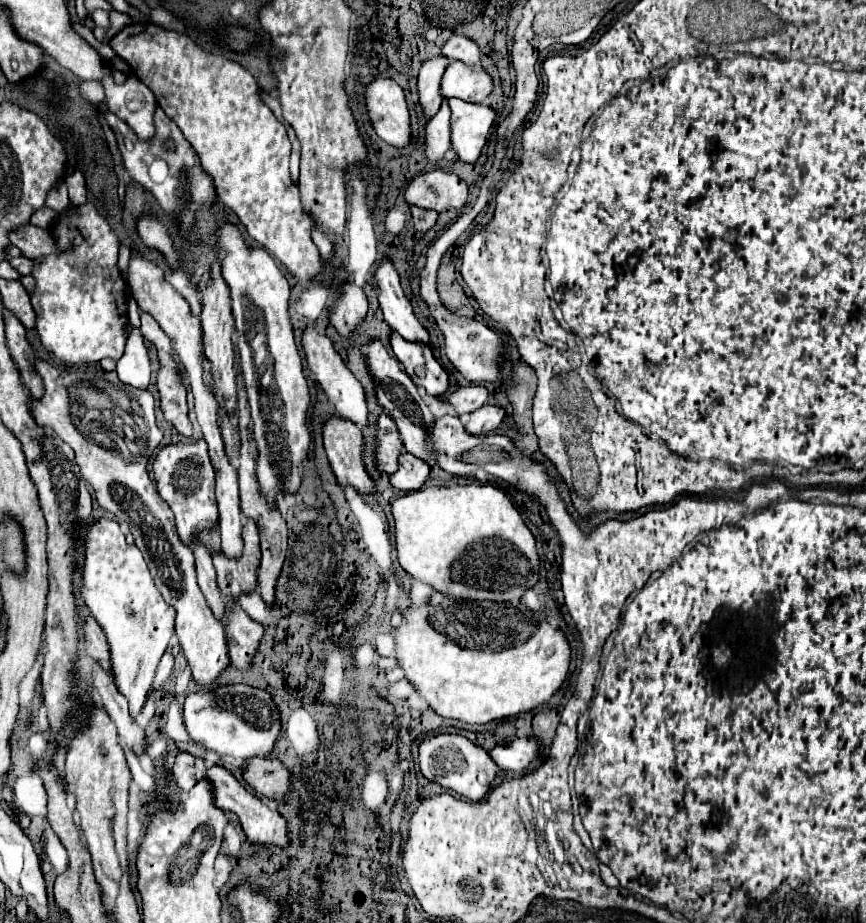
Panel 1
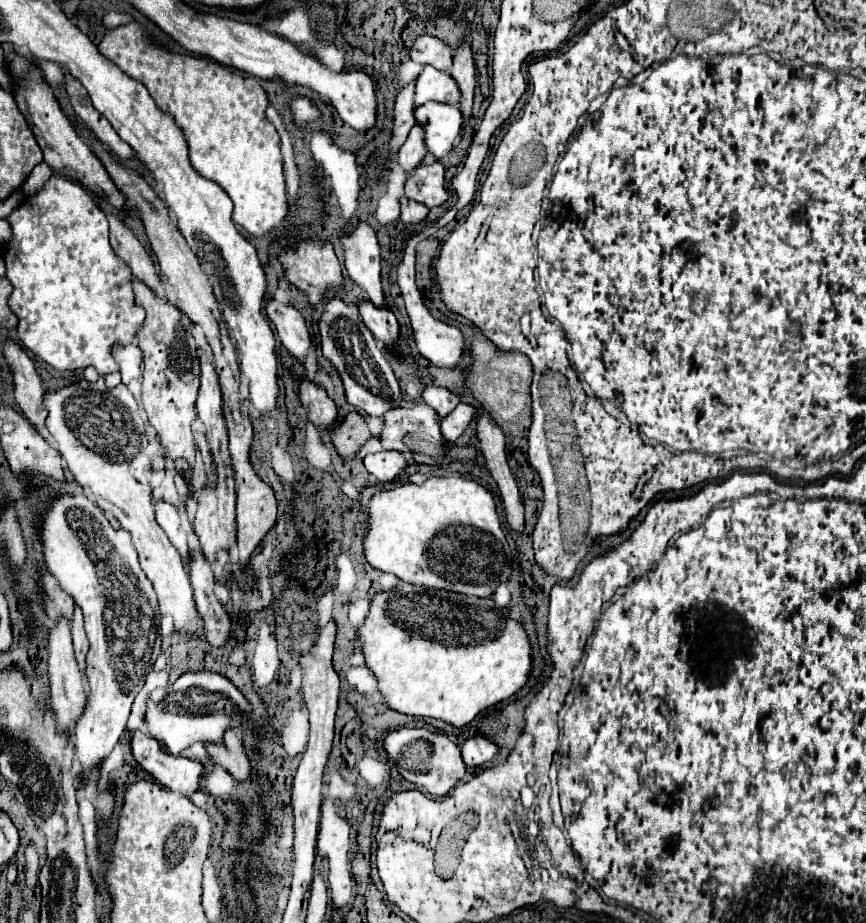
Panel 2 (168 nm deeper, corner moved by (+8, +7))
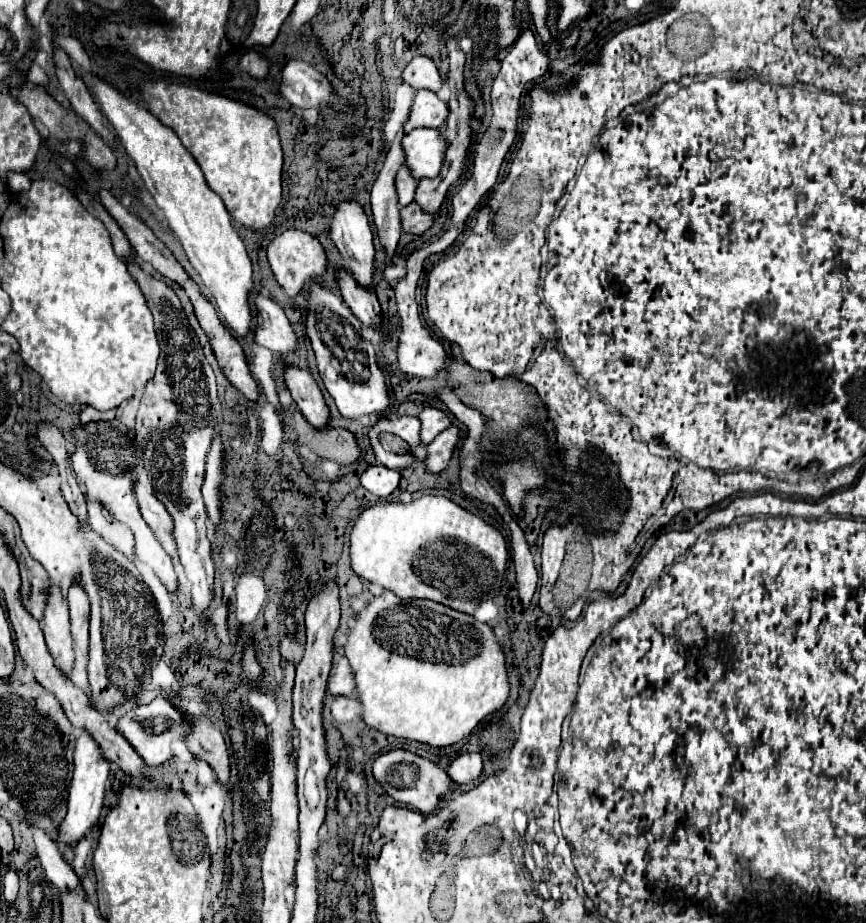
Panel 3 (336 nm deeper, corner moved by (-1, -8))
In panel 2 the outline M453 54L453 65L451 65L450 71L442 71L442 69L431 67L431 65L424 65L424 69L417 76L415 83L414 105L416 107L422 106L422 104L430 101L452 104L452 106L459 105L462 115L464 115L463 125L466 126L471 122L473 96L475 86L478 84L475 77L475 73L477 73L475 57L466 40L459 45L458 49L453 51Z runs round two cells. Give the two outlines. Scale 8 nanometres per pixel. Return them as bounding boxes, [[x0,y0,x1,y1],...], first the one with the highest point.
[[450,40,478,125],[414,65,461,105]]

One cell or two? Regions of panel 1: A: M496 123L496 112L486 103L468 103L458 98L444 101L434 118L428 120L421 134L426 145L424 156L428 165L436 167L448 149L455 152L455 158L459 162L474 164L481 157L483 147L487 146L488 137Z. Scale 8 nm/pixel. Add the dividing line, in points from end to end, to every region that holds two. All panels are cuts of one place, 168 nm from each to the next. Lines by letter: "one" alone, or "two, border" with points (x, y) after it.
A: two, border (446, 101), (450, 113), (451, 148)

